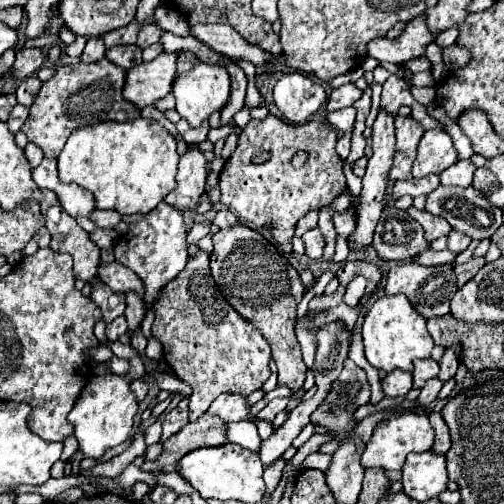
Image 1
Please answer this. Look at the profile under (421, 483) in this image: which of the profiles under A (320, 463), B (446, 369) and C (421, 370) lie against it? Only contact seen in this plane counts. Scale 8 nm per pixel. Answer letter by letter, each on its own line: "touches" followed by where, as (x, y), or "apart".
A: apart
B: apart
C: apart

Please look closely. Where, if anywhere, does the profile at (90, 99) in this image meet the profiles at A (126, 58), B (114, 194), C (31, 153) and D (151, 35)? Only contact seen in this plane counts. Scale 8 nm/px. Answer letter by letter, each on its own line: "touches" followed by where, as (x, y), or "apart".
A: touches (115, 64)
B: touches (94, 124)
C: touches (37, 146)
D: apart

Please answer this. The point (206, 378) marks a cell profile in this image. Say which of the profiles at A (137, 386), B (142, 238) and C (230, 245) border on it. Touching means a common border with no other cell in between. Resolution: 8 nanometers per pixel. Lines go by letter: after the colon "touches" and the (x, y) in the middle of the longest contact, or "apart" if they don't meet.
A: apart
B: touches (178, 274)
C: touches (236, 310)

